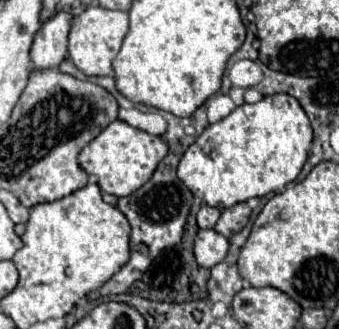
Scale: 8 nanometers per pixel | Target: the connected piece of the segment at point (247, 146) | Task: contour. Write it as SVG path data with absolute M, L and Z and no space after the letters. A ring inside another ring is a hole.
M290 94L264 96L256 104L242 104L226 118L210 124L188 146L178 164L178 176L204 204L232 208L256 196L282 190L296 180L312 142L310 120Z

